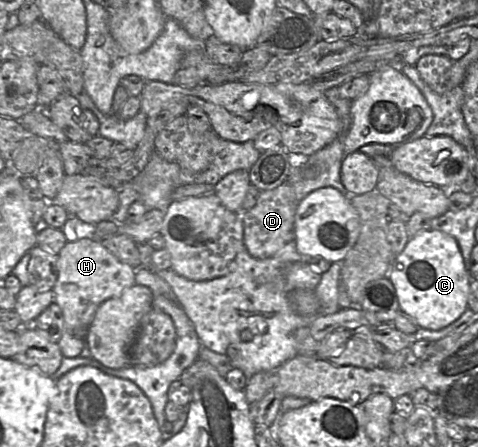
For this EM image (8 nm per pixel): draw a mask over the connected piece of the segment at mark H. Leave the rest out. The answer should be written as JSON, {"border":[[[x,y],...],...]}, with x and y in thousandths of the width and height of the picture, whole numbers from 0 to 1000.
{"border":[[[186,523],[134,548],[119,570],[119,629],[111,642],[113,678],[130,694],[132,745],[121,763],[130,794],[167,796],[195,709],[222,671],[249,662],[282,635],[285,602],[249,584],[211,544]]]}

